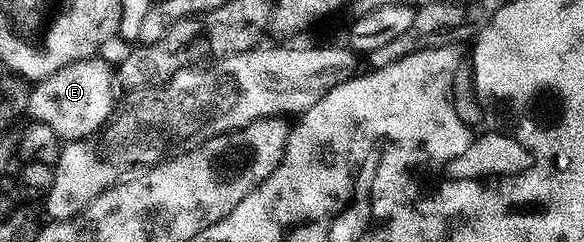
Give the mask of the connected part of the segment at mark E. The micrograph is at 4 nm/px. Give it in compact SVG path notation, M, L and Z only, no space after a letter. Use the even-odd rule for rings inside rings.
M95 56L72 63L39 81L29 91L27 115L35 121L46 123L64 142L74 142L94 134L110 118L116 104L116 97L112 94L114 78L111 67L109 70L107 64L100 59Z

